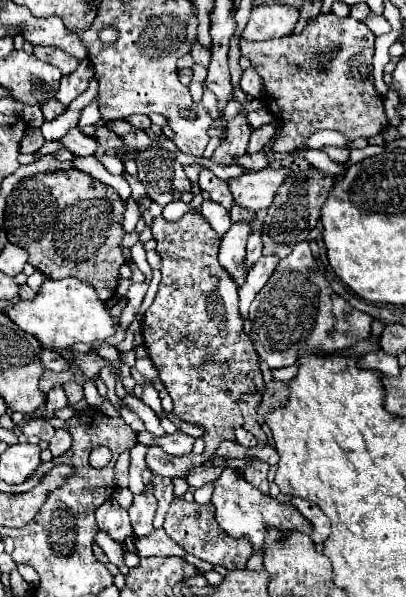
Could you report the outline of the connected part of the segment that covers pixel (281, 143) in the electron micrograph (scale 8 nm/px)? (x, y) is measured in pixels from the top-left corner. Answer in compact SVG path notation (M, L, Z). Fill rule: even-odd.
M351 16L337 18L337 20L313 18L307 22L303 34L299 34L299 36L287 36L287 38L277 38L277 40L267 40L267 42L241 42L243 56L247 56L251 60L251 66L263 78L265 100L269 102L265 106L271 110L271 100L273 100L275 108L279 108L279 112L273 112L273 116L283 120L283 130L271 146L273 152L291 152L297 146L305 144L311 134L315 134L317 130L323 130L323 128L337 130L347 140L371 138L387 128L389 122L385 116L383 98L377 94L377 90L373 86L373 66L371 66L373 42L375 42L375 34L363 22L359 22ZM331 46L339 46L341 50L339 50L337 58L333 60L333 64L329 68L325 68L325 72L319 72L315 68L313 52L323 52L323 50L329 50Z

